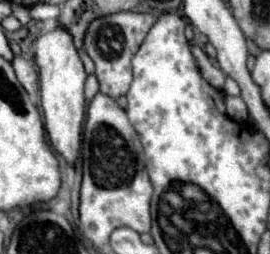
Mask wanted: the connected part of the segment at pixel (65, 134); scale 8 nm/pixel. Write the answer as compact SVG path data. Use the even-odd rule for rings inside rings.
M53 28L43 32L35 42L35 62L39 66L39 88L41 88L41 108L43 108L43 120L45 130L51 148L61 154L71 166L75 166L81 146L81 130L85 120L85 96L83 96L83 84L85 84L85 70L79 60L79 54L73 46L73 40L67 30Z

